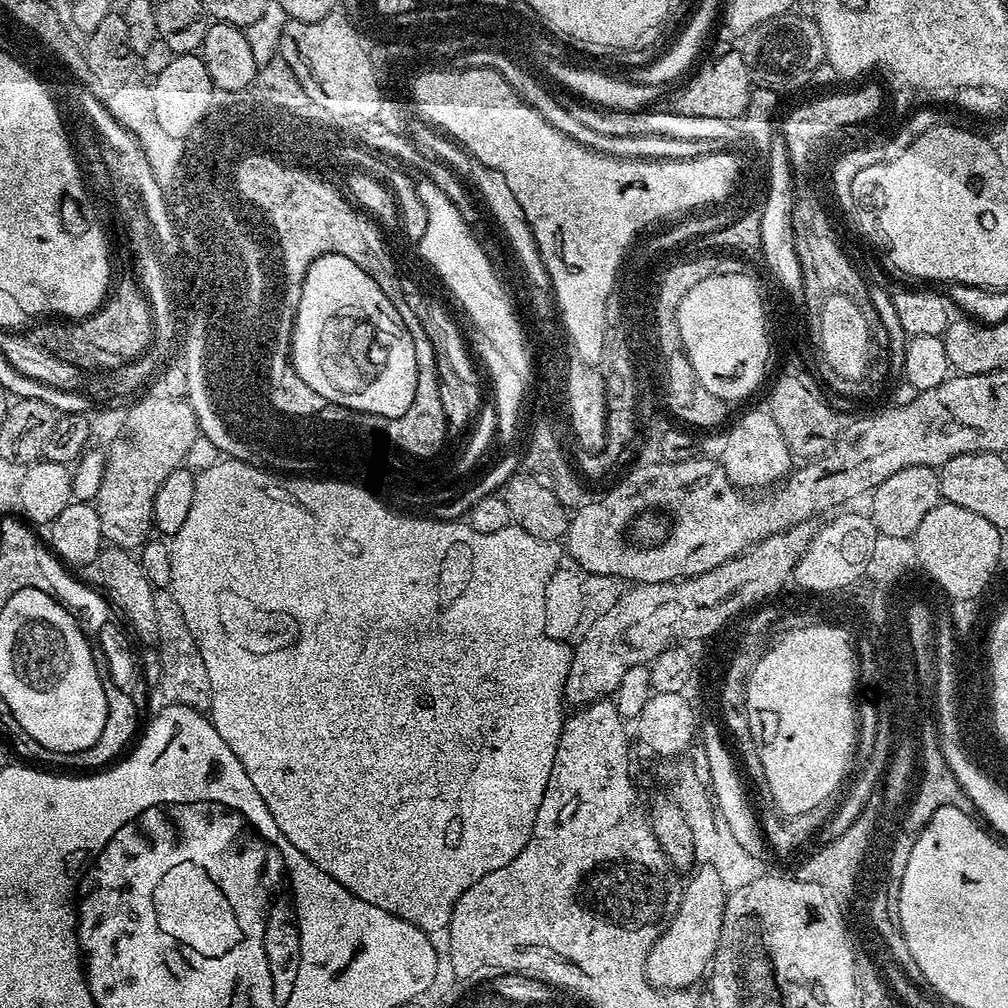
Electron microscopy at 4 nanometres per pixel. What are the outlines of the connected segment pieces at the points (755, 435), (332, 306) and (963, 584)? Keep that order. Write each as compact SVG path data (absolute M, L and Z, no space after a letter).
M767 410L746 413L724 440L722 467L728 480L741 490L771 489L787 477L793 464L793 454L778 431L772 413Z
M326 254L315 260L299 281L300 302L295 314L291 339L291 362L300 380L308 380L323 396L330 397L329 405L354 406L370 410L370 414L401 416L414 402L416 362L414 342L406 334L401 316L394 314L392 301L374 287L374 279L350 258Z
M941 502L937 508L930 510L928 520L923 520L920 534L921 537L916 542L916 548L921 551L922 566L928 567L928 573L931 576L936 576L936 581L944 584L944 589L947 592L971 594L971 592L978 590L979 585L988 588L993 583L992 576L988 572L998 568L998 530L992 524L988 524L986 518L972 516L970 510L962 510L962 506Z

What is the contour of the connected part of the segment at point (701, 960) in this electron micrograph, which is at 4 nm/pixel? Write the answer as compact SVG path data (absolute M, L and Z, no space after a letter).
M700 866L692 874L692 881L683 885L679 910L668 927L661 931L660 937L652 943L654 954L649 954L647 958L647 968L664 968L666 982L684 982L684 990L696 986L703 976L705 979L722 934L724 913L720 889L722 878L716 875L713 867Z

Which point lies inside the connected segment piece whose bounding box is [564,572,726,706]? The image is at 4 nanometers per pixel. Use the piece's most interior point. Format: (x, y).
(642, 621)

